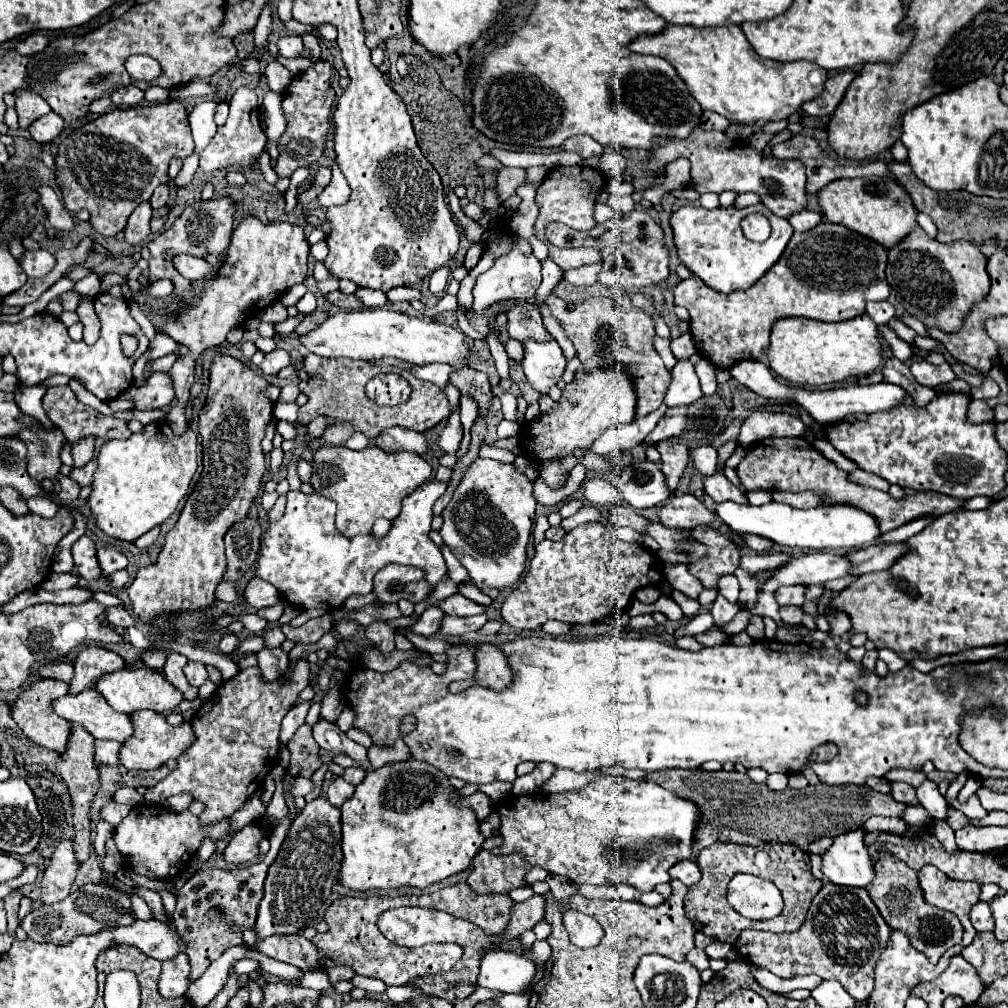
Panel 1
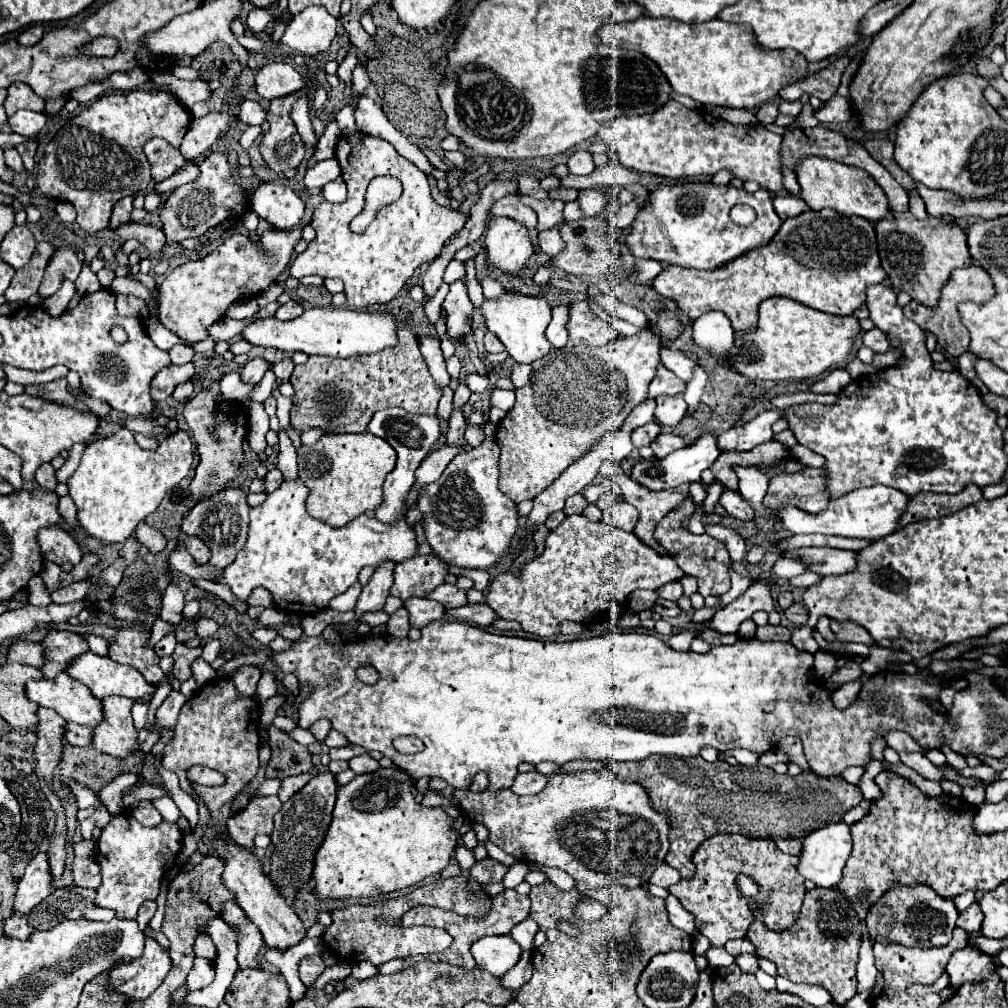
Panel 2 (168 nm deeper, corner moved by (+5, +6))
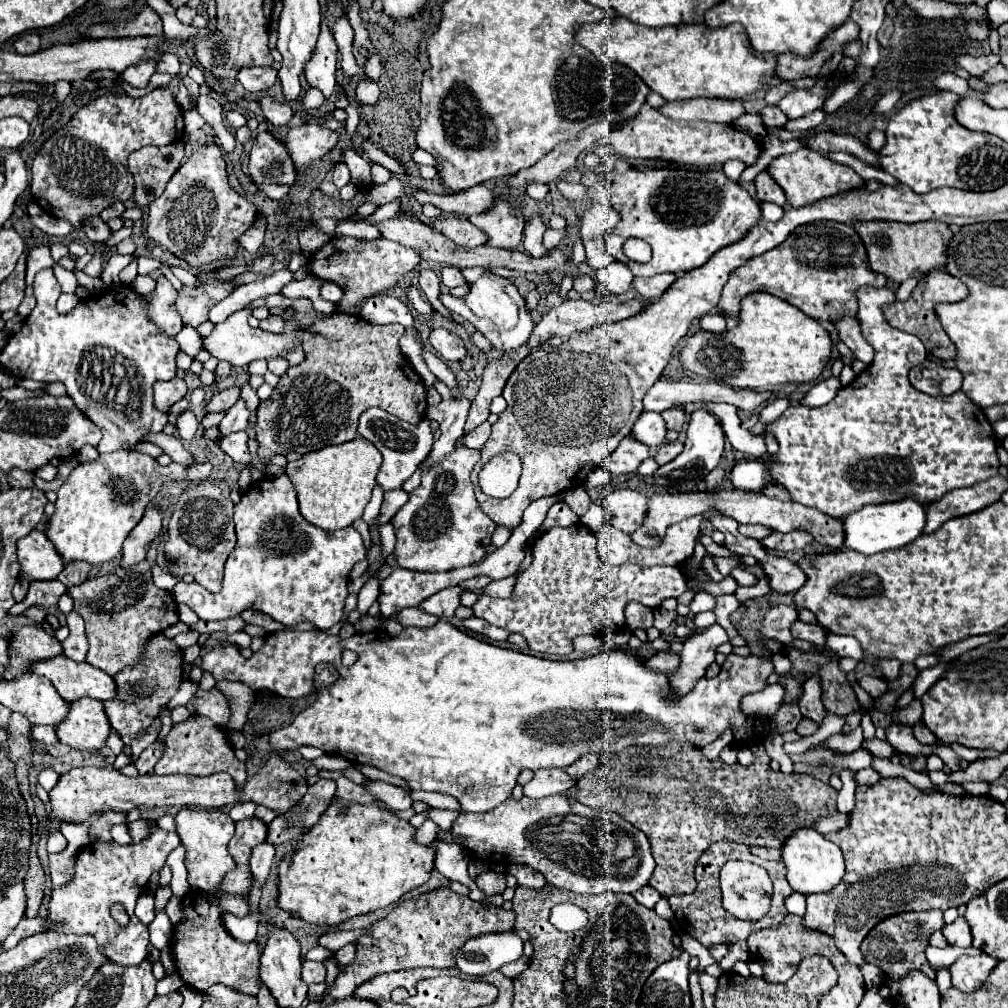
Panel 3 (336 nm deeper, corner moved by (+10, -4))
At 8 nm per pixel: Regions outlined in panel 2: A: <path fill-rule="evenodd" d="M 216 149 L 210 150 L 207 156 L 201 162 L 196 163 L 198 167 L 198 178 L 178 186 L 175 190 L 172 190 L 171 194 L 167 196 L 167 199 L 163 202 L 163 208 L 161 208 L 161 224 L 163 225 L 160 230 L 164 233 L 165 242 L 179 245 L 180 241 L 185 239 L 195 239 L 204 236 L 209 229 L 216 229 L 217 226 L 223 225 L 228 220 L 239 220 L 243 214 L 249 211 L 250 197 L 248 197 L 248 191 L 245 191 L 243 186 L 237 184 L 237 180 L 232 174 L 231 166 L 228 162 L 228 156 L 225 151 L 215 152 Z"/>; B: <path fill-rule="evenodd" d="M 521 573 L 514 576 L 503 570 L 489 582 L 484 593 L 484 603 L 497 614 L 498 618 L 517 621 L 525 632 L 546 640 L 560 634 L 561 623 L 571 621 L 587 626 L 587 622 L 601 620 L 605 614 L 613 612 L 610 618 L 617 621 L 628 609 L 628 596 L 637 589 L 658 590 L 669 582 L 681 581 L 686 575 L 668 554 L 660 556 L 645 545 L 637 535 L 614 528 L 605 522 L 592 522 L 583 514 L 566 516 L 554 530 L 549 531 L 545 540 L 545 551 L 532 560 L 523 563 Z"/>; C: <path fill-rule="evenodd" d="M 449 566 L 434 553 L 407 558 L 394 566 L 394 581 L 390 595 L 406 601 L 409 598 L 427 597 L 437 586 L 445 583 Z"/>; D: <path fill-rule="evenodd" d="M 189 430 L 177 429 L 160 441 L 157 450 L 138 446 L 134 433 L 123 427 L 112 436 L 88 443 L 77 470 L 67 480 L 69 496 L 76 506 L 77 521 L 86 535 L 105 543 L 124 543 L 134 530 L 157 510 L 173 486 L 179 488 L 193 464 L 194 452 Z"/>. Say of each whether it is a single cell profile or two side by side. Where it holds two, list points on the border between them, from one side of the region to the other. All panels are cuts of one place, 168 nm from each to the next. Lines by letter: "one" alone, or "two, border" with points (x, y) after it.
A: one
B: one
C: one
D: one

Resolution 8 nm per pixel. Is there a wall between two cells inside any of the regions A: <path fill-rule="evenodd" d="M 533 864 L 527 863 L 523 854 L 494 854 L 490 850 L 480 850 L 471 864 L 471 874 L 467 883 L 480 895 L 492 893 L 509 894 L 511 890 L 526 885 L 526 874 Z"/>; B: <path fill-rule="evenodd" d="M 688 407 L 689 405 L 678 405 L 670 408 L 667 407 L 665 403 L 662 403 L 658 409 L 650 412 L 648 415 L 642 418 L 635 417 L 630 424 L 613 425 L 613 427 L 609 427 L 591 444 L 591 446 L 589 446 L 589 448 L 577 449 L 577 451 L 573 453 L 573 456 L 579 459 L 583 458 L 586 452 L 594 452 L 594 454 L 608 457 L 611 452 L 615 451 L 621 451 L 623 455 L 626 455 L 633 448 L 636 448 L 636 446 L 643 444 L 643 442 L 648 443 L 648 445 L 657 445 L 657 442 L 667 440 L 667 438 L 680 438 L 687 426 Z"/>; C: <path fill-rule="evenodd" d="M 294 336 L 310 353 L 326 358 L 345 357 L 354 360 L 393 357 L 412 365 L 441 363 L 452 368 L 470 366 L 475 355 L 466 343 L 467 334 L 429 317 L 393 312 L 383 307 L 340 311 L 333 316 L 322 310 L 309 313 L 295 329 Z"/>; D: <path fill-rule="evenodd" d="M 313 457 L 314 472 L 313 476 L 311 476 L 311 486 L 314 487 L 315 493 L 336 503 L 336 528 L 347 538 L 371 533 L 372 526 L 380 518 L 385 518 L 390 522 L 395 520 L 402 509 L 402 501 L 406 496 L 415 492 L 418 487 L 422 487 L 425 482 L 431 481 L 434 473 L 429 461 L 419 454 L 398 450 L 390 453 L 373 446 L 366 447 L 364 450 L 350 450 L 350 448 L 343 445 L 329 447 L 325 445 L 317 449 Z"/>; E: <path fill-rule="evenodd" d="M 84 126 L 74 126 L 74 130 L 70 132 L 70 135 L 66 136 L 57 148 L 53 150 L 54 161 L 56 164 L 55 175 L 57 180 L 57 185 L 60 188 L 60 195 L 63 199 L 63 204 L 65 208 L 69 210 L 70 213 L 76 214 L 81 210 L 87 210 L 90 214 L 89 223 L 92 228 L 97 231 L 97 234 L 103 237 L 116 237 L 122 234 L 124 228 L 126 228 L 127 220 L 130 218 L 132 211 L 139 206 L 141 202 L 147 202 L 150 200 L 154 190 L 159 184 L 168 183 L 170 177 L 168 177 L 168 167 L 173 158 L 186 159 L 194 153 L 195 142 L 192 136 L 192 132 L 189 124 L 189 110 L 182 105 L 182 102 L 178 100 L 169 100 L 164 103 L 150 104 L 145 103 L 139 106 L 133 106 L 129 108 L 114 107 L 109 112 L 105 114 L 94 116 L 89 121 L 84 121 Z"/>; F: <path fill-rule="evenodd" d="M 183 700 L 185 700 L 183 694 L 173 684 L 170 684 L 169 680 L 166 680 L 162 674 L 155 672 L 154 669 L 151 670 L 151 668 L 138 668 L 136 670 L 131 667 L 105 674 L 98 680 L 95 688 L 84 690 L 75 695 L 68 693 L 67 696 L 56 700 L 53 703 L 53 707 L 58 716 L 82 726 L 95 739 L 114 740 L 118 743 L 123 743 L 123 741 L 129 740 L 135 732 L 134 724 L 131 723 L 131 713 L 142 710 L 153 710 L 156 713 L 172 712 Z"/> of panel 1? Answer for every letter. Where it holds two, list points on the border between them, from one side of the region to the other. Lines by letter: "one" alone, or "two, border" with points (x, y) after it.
A: one
B: two, border (667, 407), (657, 424), (645, 436), (645, 441)
C: two, border (329, 316), (311, 331), (297, 336)
D: one
E: one
F: two, border (94, 689), (116, 711), (129, 715)

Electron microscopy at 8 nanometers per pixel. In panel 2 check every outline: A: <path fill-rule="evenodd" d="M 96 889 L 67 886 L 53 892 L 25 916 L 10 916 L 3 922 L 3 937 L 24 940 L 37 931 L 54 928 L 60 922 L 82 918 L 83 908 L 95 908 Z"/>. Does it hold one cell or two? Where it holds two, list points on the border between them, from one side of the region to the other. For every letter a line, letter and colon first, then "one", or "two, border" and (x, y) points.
A: one

